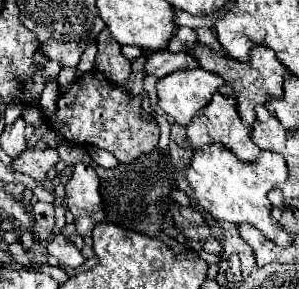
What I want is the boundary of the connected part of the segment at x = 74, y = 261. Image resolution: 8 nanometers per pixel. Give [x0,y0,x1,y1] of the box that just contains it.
[47,235,85,269]

